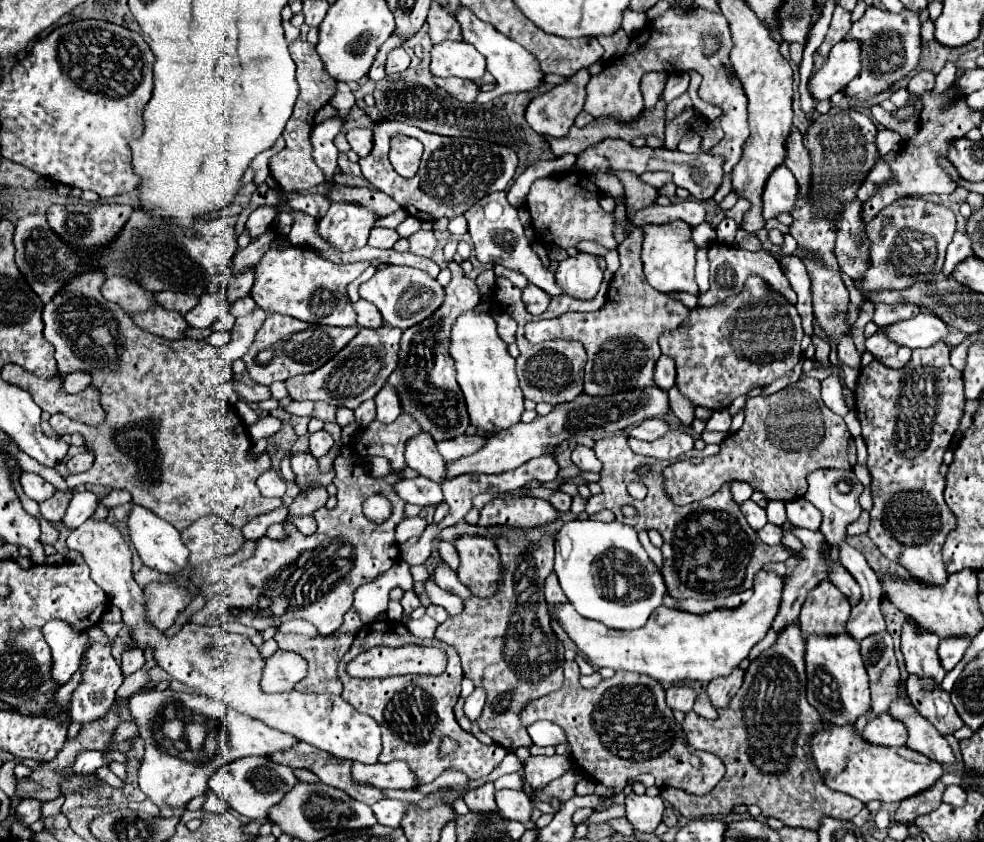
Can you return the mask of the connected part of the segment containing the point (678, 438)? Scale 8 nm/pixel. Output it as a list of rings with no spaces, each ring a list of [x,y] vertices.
[[[668,431],[664,437],[656,439],[656,441],[640,441],[634,437],[628,437],[628,445],[632,447],[634,453],[640,455],[650,455],[656,459],[678,459],[684,453],[688,453],[694,447],[694,437],[682,431]]]

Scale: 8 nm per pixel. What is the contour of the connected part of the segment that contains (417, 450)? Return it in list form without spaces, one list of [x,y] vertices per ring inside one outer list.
[[[420,431],[418,435],[410,437],[404,443],[404,457],[406,465],[416,469],[420,475],[436,483],[444,481],[444,459],[440,459],[440,453],[436,451],[436,443],[430,433]]]

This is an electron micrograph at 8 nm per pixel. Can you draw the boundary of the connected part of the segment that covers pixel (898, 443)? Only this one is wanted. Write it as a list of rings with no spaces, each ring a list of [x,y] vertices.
[[[936,343],[928,349],[914,349],[912,359],[902,369],[886,367],[880,361],[872,361],[868,367],[862,367],[854,391],[854,401],[854,413],[862,425],[862,437],[868,447],[868,471],[872,475],[874,507],[870,511],[868,537],[888,559],[906,565],[912,577],[940,585],[948,577],[940,549],[946,535],[958,523],[956,515],[946,507],[942,497],[944,477],[940,475],[940,465],[942,455],[950,447],[952,435],[964,415],[964,377],[950,365],[948,345]]]

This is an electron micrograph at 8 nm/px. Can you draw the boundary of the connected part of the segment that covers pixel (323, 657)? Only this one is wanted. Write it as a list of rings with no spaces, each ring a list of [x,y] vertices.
[[[280,631],[274,635],[274,639],[278,641],[280,649],[284,651],[294,651],[294,653],[300,653],[306,661],[308,661],[308,677],[302,679],[298,685],[296,685],[296,691],[300,693],[342,693],[342,683],[336,675],[336,667],[338,667],[338,661],[340,657],[350,649],[352,641],[354,641],[354,635],[318,635],[314,639],[310,637],[304,637],[304,635],[282,635]]]

